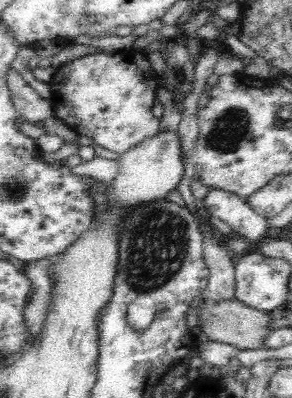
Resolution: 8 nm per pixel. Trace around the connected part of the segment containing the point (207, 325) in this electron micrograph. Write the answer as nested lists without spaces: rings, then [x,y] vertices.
[[[230,299],[216,304],[207,304],[200,312],[198,325],[208,340],[232,345],[236,350],[254,350],[255,348],[269,349],[265,346],[265,338],[274,330],[270,327],[272,318],[268,313],[247,307]]]

